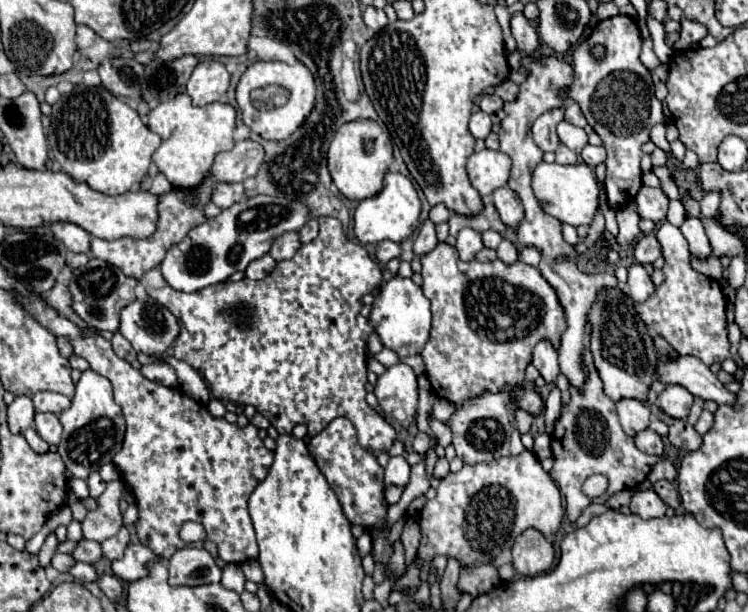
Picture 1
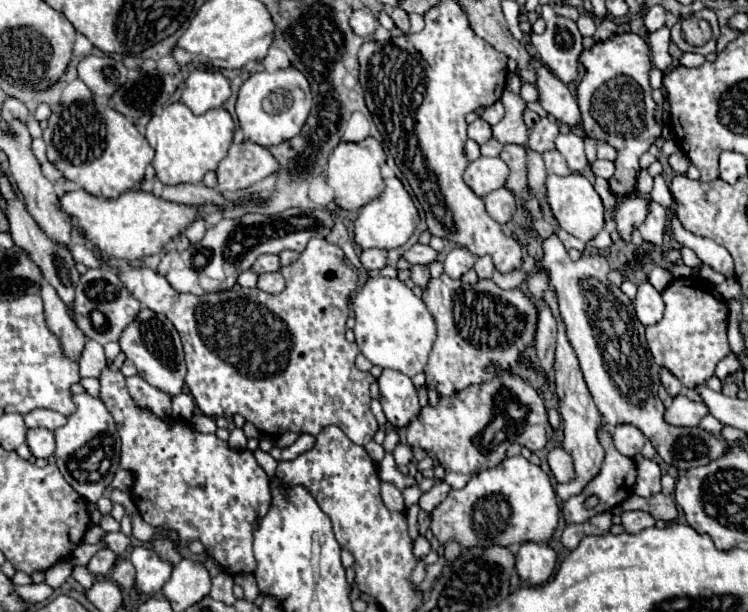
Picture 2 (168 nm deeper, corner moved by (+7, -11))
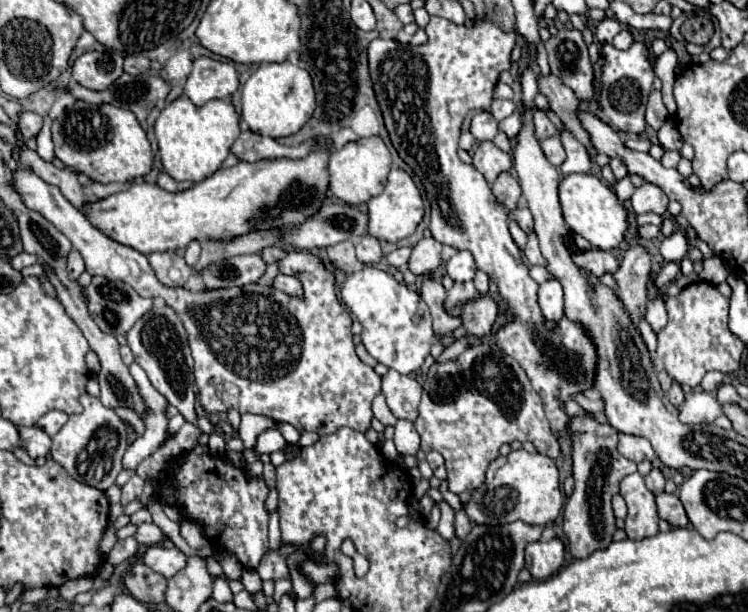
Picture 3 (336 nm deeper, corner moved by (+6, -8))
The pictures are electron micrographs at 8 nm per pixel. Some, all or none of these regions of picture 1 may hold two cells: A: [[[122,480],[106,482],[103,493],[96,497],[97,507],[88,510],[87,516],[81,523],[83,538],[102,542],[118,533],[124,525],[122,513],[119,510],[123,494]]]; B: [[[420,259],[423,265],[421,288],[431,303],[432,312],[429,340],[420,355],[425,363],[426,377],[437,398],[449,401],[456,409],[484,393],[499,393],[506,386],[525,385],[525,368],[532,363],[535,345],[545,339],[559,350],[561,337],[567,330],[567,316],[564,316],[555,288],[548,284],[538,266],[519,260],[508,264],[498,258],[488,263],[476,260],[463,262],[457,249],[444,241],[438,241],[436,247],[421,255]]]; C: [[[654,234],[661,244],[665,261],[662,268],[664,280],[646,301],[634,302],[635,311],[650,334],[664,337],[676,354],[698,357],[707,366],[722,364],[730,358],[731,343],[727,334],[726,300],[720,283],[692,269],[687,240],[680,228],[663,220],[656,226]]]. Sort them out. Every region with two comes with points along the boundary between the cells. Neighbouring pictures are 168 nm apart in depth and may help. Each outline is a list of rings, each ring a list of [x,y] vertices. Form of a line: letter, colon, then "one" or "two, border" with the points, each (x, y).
A: one
B: one
C: one

